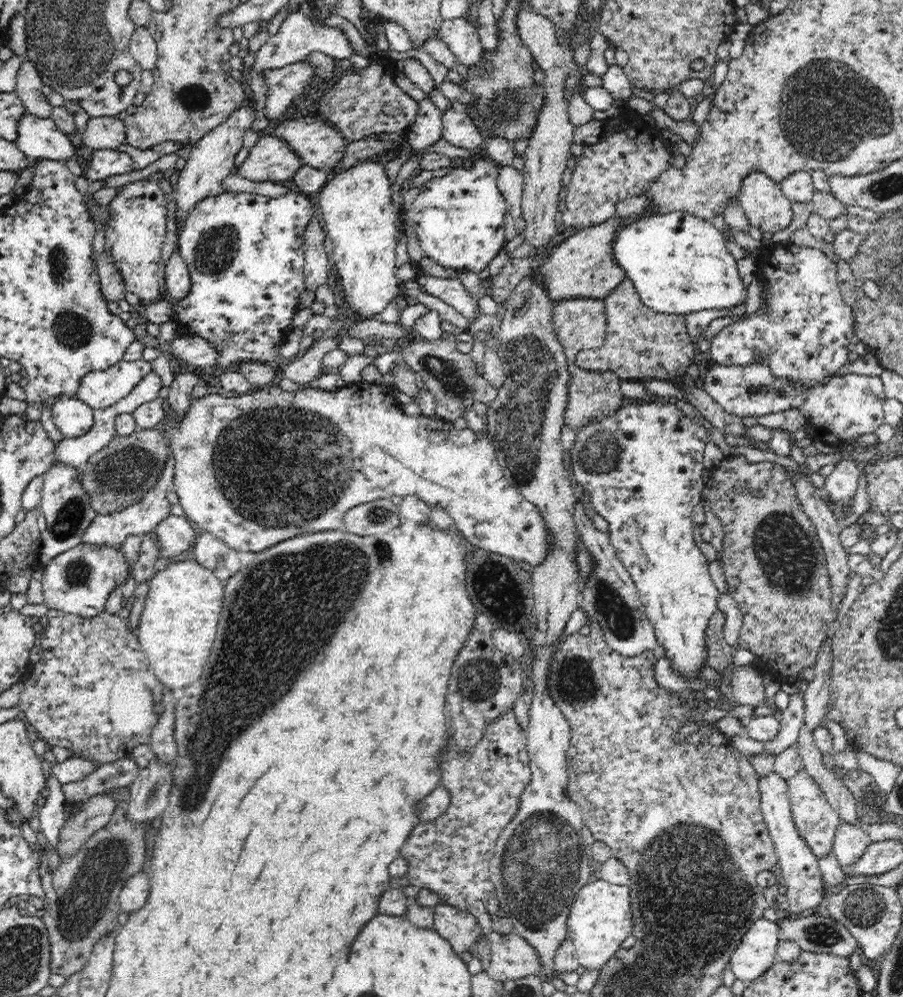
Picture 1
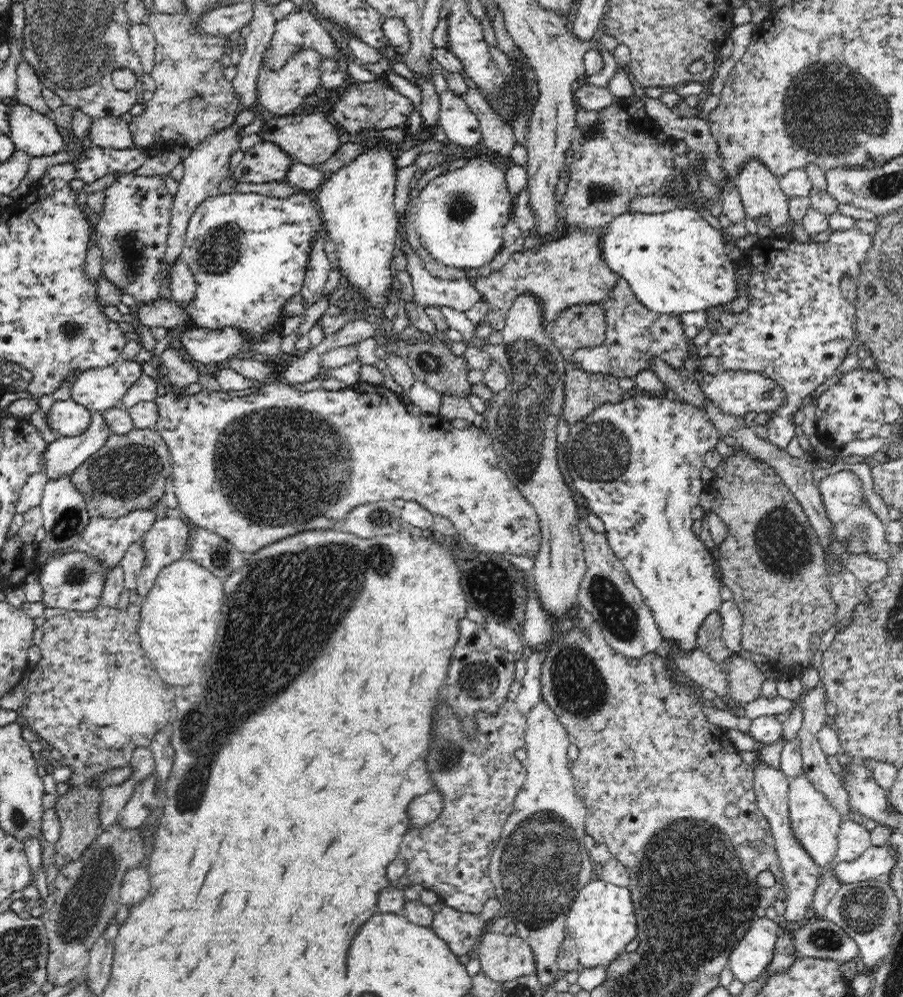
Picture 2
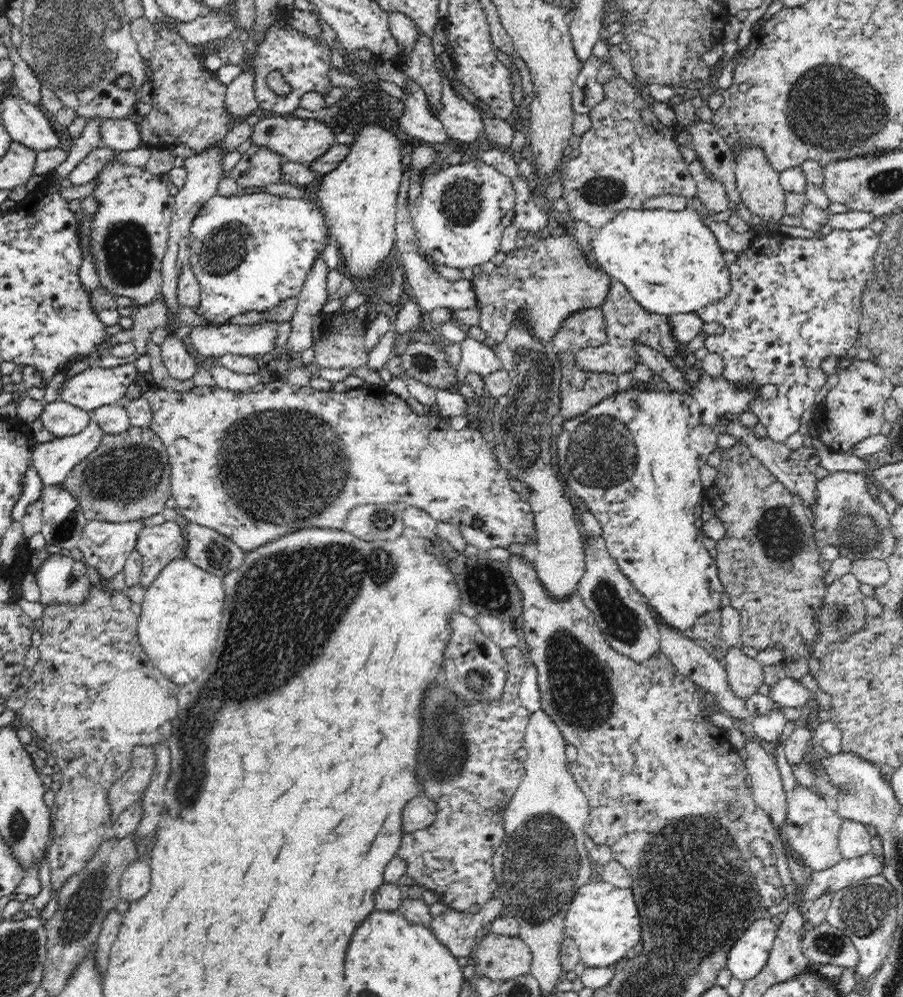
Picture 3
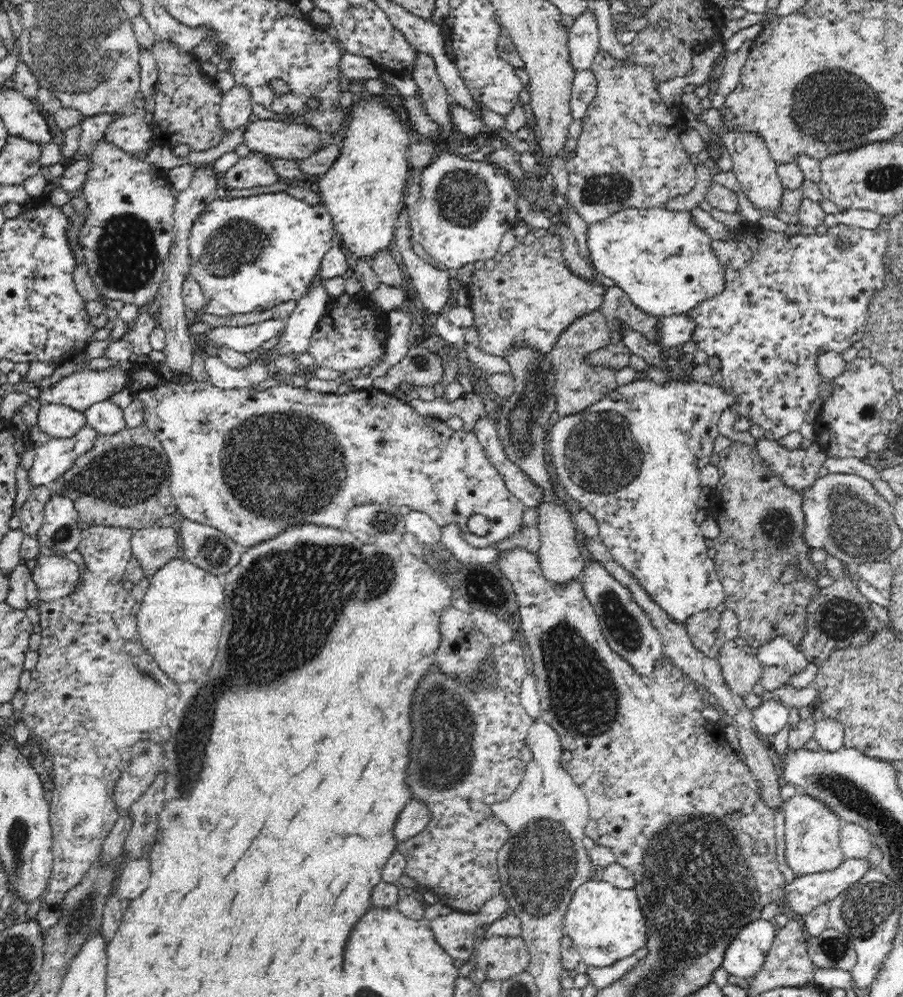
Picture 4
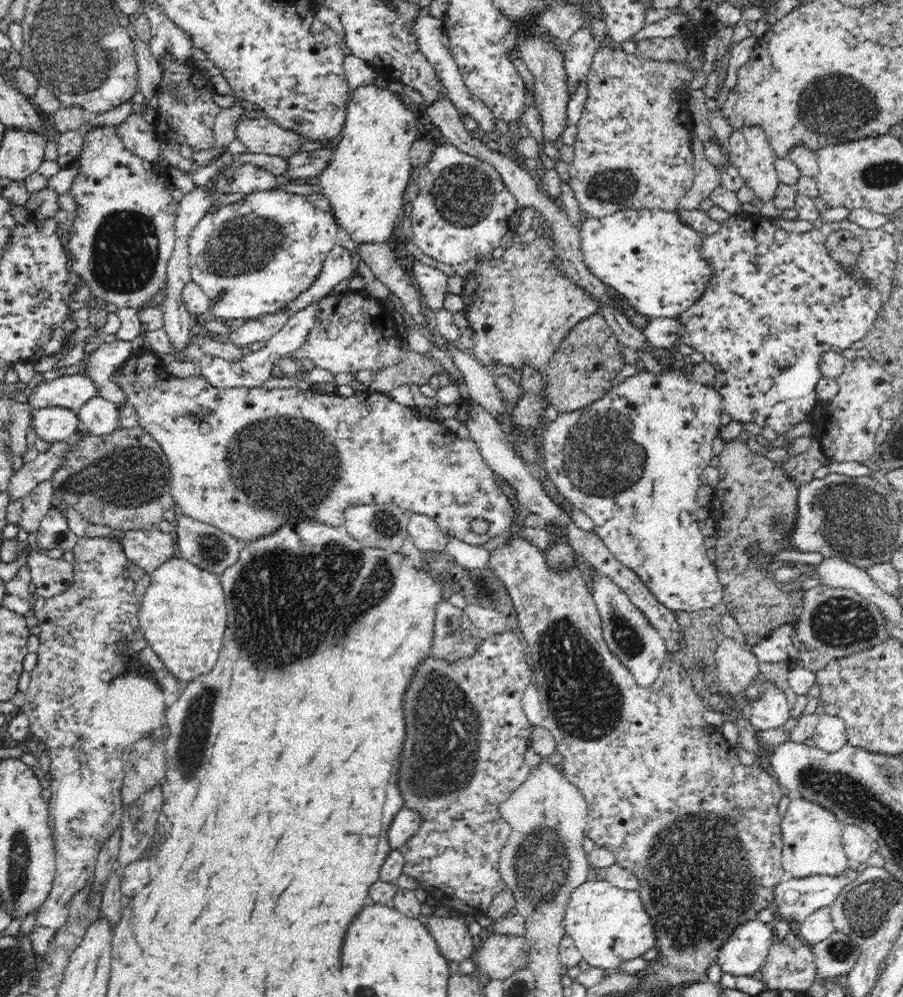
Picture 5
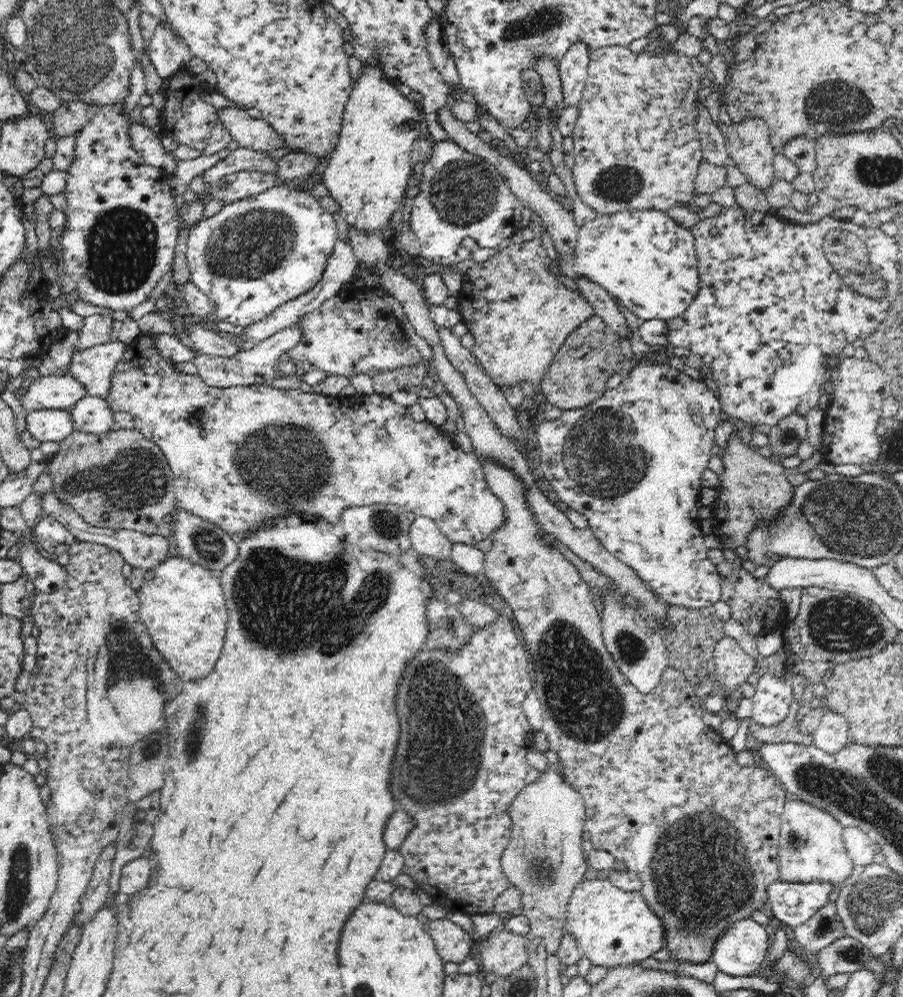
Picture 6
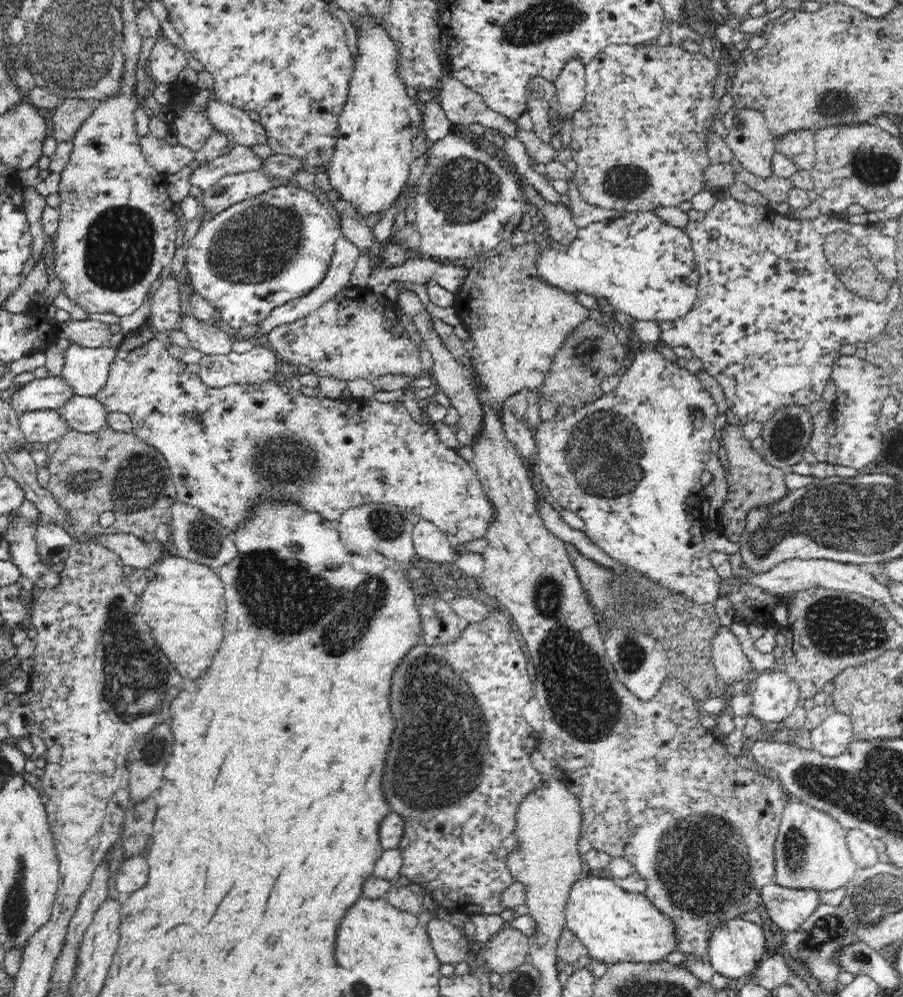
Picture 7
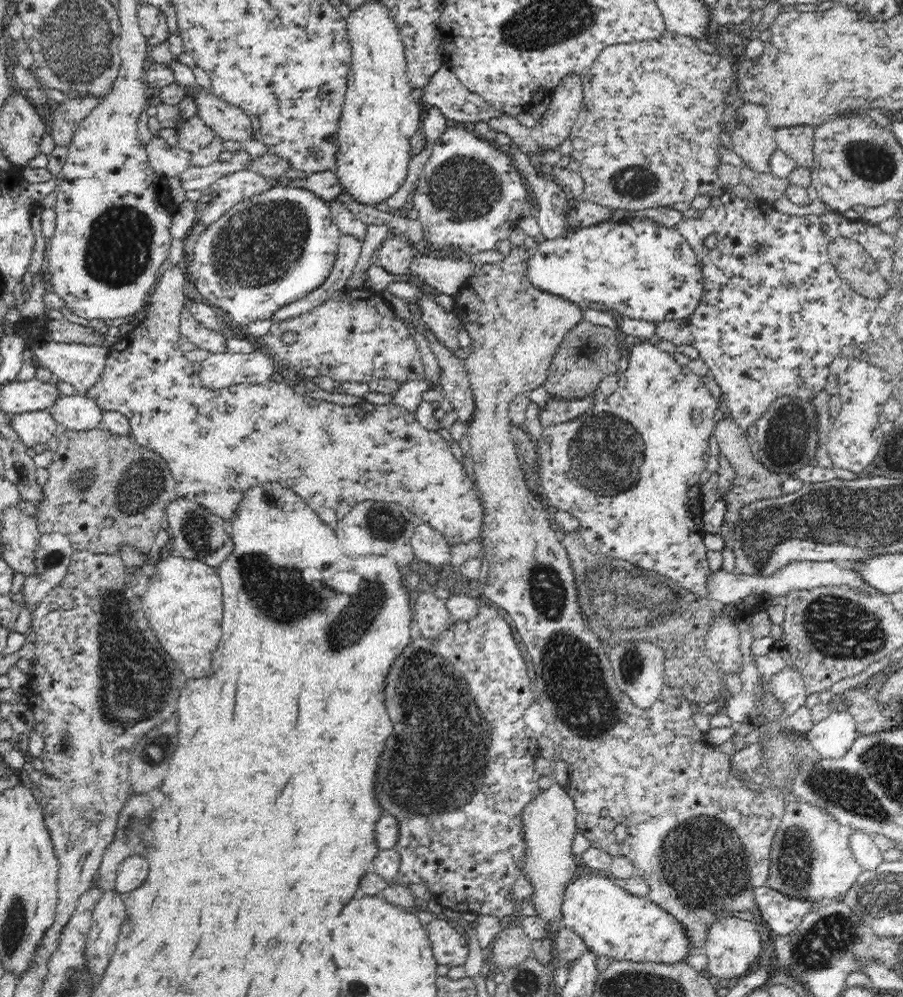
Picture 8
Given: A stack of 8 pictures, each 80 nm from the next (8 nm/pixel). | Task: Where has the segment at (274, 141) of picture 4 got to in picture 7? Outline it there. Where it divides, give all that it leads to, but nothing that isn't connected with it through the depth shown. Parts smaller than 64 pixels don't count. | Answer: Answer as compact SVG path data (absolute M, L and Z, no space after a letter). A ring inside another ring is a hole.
M213 98L206 103L204 112L215 132L224 134L231 145L266 144L264 127L251 120L247 111Z

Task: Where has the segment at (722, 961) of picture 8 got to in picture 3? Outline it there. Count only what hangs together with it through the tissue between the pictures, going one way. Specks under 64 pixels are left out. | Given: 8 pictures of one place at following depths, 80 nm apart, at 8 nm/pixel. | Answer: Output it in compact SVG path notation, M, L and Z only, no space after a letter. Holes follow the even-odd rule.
M768 915L755 921L727 954L728 970L740 981L755 978L767 964L778 930L778 923Z

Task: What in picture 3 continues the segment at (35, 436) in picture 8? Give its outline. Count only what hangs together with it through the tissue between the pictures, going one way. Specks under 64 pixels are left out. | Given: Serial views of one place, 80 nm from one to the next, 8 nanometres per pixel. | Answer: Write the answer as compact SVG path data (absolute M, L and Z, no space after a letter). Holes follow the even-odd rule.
M60 400L45 403L39 419L55 438L82 433L91 422L90 412Z

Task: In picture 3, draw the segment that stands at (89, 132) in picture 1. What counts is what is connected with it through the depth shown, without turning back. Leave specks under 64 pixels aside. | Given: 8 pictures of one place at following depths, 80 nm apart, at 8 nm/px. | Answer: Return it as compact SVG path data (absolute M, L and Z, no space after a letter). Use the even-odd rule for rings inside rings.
M103 119L100 125L104 147L118 152L136 150L145 145L139 124L132 119Z

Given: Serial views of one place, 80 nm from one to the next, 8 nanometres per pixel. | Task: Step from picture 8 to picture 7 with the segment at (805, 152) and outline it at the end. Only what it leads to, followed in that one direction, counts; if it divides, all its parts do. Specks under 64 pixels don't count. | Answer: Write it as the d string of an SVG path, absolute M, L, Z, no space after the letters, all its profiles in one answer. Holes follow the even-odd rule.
M811 129L792 130L776 140L778 152L785 154L800 170L811 170L816 160L815 138Z

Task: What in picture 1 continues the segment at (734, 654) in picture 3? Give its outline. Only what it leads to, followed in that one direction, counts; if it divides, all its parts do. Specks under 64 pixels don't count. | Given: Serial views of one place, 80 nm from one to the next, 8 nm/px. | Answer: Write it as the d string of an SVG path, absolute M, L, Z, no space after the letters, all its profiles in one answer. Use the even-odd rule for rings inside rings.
M752 664L734 665L729 671L731 672L730 686L736 703L755 708L766 705L762 675Z

